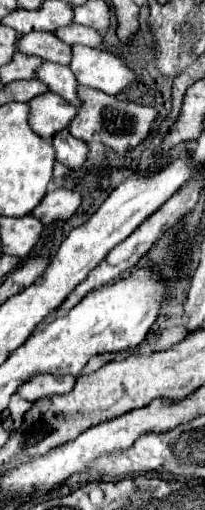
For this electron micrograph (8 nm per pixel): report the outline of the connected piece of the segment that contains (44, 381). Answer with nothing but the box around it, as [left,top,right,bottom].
[18,375,76,403]

